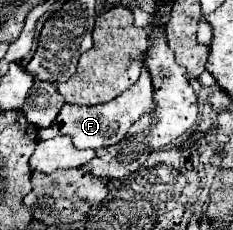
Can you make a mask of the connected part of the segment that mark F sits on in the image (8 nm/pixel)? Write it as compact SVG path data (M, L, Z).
M142 66L142 72L140 72L140 78L138 82L128 88L124 94L120 94L118 98L110 100L110 102L104 102L104 104L94 104L94 106L78 106L78 104L64 104L58 118L54 120L54 124L50 128L40 128L38 130L38 136L42 140L48 140L48 138L54 138L54 136L60 136L60 134L66 134L72 138L74 146L80 148L80 150L86 150L86 148L102 148L102 146L110 146L110 144L118 144L128 128L138 122L144 114L150 114L154 110L154 88L152 88L152 78L150 78L150 72L146 66Z

